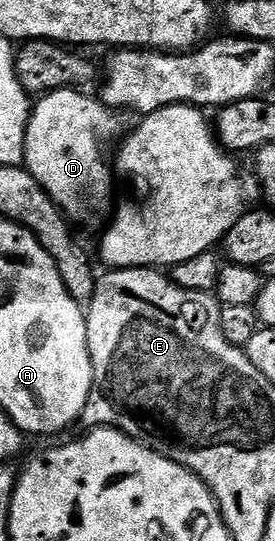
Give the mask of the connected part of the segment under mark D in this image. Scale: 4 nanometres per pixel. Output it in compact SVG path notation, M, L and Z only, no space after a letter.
M75 87L61 88L40 96L34 102L27 124L23 160L33 179L37 179L37 183L41 183L43 190L55 200L68 222L84 221L87 225L95 225L107 212L107 216L112 212L111 196L115 193L115 185L117 189L113 165L109 157L103 154L103 144L113 140L115 136L118 138L124 129L116 110L108 109L98 96L86 97L83 93L86 92Z

